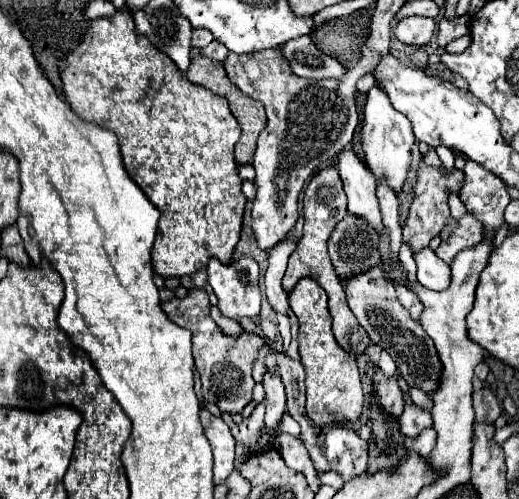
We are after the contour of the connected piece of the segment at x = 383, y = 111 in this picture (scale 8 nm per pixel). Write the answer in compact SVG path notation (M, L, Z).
M373 87L367 95L361 143L365 153L363 163L367 165L367 169L377 177L377 181L387 181L387 185L395 191L395 195L399 195L407 179L407 173L411 169L411 149L415 143L415 137L413 137L409 119L405 119L401 113L393 109L393 105L389 103L389 97L385 97L385 93L379 87Z

